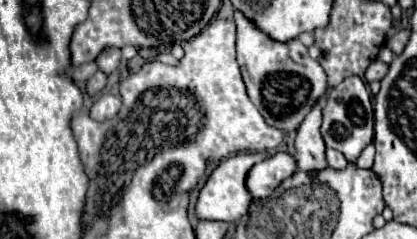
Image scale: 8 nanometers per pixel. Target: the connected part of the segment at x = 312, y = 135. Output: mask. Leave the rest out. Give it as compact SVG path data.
M326 95L320 97L314 105L314 109L304 117L296 131L294 139L294 159L298 169L302 171L316 171L324 169L326 157L324 157L324 139L320 135L320 123L322 123L322 107L326 103Z

